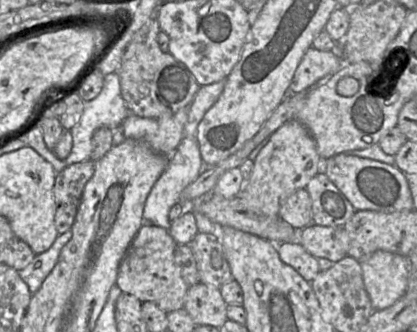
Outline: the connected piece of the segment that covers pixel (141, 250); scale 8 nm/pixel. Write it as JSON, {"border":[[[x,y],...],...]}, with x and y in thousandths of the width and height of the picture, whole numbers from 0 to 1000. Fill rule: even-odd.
{"border":[[[343,678],[285,801],[278,861],[295,883],[324,892],[341,913],[369,910],[400,946],[441,931],[453,861],[441,846],[434,810],[420,786],[422,741],[424,732],[403,693],[369,678]]]}

